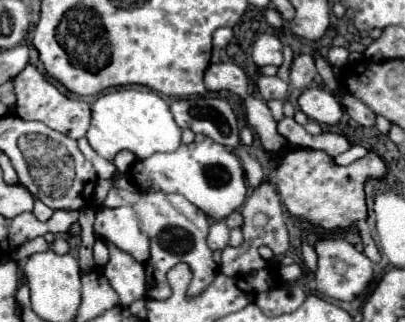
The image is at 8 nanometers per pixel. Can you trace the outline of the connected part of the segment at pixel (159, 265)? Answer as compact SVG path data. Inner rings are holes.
M153 192L143 194L139 202L135 204L135 216L139 218L141 230L149 238L151 256L145 262L145 280L147 280L147 298L153 300L167 300L171 296L171 286L167 282L167 270L173 268L179 262L187 262L193 270L193 280L189 284L187 296L193 298L201 294L215 278L217 266L213 262L213 252L207 246L207 230L209 230L209 218L205 212L201 212L197 206L193 206L185 196L181 194L165 194L165 192Z

